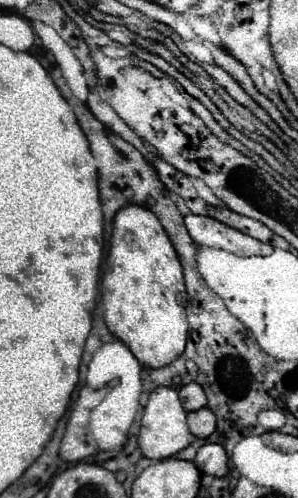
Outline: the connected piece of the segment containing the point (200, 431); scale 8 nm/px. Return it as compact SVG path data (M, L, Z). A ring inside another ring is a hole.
M208 408L194 410L188 414L188 426L196 438L208 438L216 430L216 416Z

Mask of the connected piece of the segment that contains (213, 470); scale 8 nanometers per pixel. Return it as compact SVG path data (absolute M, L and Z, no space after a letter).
M220 444L200 446L200 450L194 458L194 464L202 474L210 474L210 476L218 476L218 478L224 478L228 474L228 456Z

